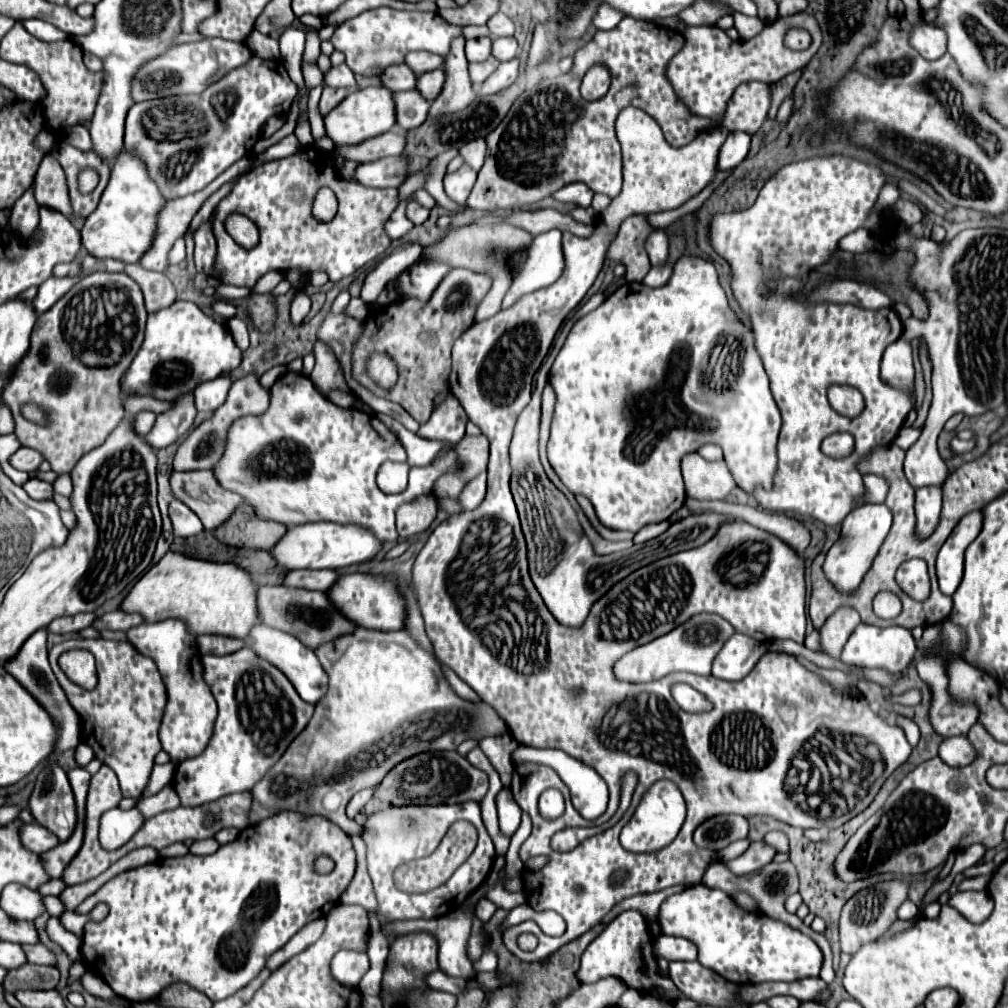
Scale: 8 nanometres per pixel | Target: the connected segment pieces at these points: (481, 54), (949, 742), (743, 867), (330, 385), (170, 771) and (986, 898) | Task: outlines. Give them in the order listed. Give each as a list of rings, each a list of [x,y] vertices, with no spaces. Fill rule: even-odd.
[[[478,37],[466,41],[466,57],[470,63],[482,63],[492,55],[492,41],[490,37]]]
[[[962,735],[962,737],[948,737],[942,741],[940,745],[940,753],[938,753],[946,765],[952,767],[964,767],[970,765],[974,761],[974,745]]]
[[[756,841],[756,843],[750,843],[750,847],[740,857],[728,861],[726,865],[734,875],[746,875],[746,873],[762,869],[774,857],[776,857],[776,849],[772,845],[764,841]]]
[[[316,343],[314,355],[316,355],[316,365],[314,365],[314,371],[310,373],[312,383],[322,393],[326,393],[330,389],[344,389],[344,391],[348,391],[348,385],[346,385],[346,381],[342,377],[342,371],[338,371],[340,365],[336,363],[334,353],[324,343]]]
[[[171,761],[166,765],[154,765],[154,771],[152,771],[152,777],[150,777],[150,783],[148,787],[144,789],[144,795],[154,795],[158,793],[162,787],[170,784],[176,771],[176,765]]]
[[[960,891],[948,901],[950,907],[960,911],[968,921],[982,923],[990,917],[994,901],[988,891]]]

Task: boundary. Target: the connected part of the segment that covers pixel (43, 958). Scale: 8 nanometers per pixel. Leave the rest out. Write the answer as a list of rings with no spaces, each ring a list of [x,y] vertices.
[[[36,943],[36,945],[22,945],[26,957],[28,957],[28,963],[34,963],[34,965],[56,965],[56,957],[54,953],[44,947],[42,943]]]

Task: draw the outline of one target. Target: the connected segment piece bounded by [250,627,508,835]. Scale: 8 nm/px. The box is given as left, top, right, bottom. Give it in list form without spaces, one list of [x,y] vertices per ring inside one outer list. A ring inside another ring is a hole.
[[[360,627],[352,635],[344,635],[334,643],[324,643],[316,649],[316,655],[330,675],[328,693],[324,699],[318,701],[310,723],[290,743],[282,759],[278,759],[278,763],[270,767],[270,771],[266,771],[266,775],[252,789],[252,823],[268,819],[268,815],[264,813],[276,815],[276,809],[286,809],[298,811],[306,817],[326,817],[342,831],[350,835],[360,835],[362,827],[358,827],[356,821],[348,819],[346,805],[360,789],[380,783],[390,767],[396,767],[398,763],[402,763],[402,759],[410,759],[426,751],[454,751],[466,739],[474,739],[480,743],[484,737],[500,737],[508,733],[506,721],[494,711],[494,707],[484,701],[474,703],[456,695],[448,679],[444,677],[444,671],[440,669],[436,657],[426,651],[406,629],[376,631]]]

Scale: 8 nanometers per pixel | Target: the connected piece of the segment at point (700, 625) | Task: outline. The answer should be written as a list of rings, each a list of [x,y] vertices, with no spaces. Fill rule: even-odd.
[[[698,613],[692,619],[688,619],[684,625],[676,627],[674,631],[650,641],[648,645],[636,647],[634,651],[626,653],[616,663],[616,677],[630,681],[630,683],[646,683],[654,679],[662,679],[676,671],[696,673],[696,675],[712,675],[712,661],[722,649],[722,645],[728,641],[728,637],[734,633],[734,627],[714,613]],[[710,631],[710,637],[708,637]]]

